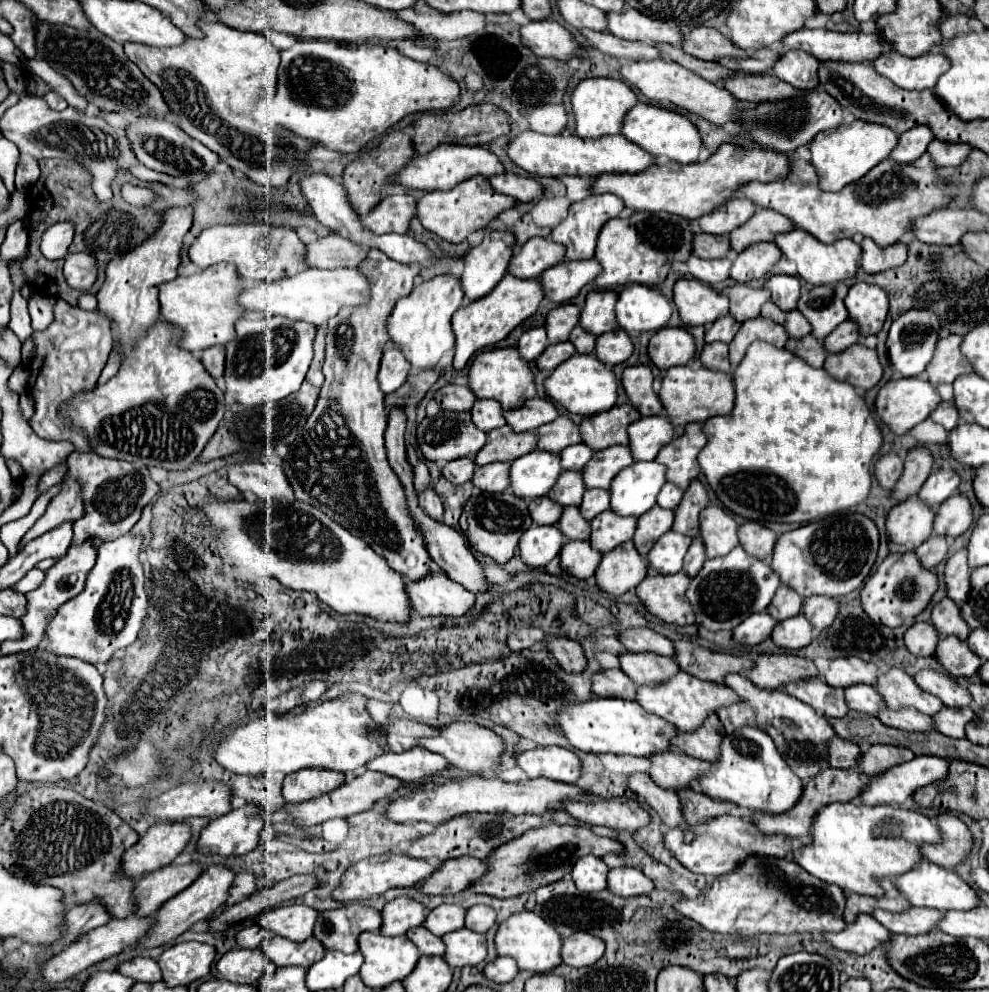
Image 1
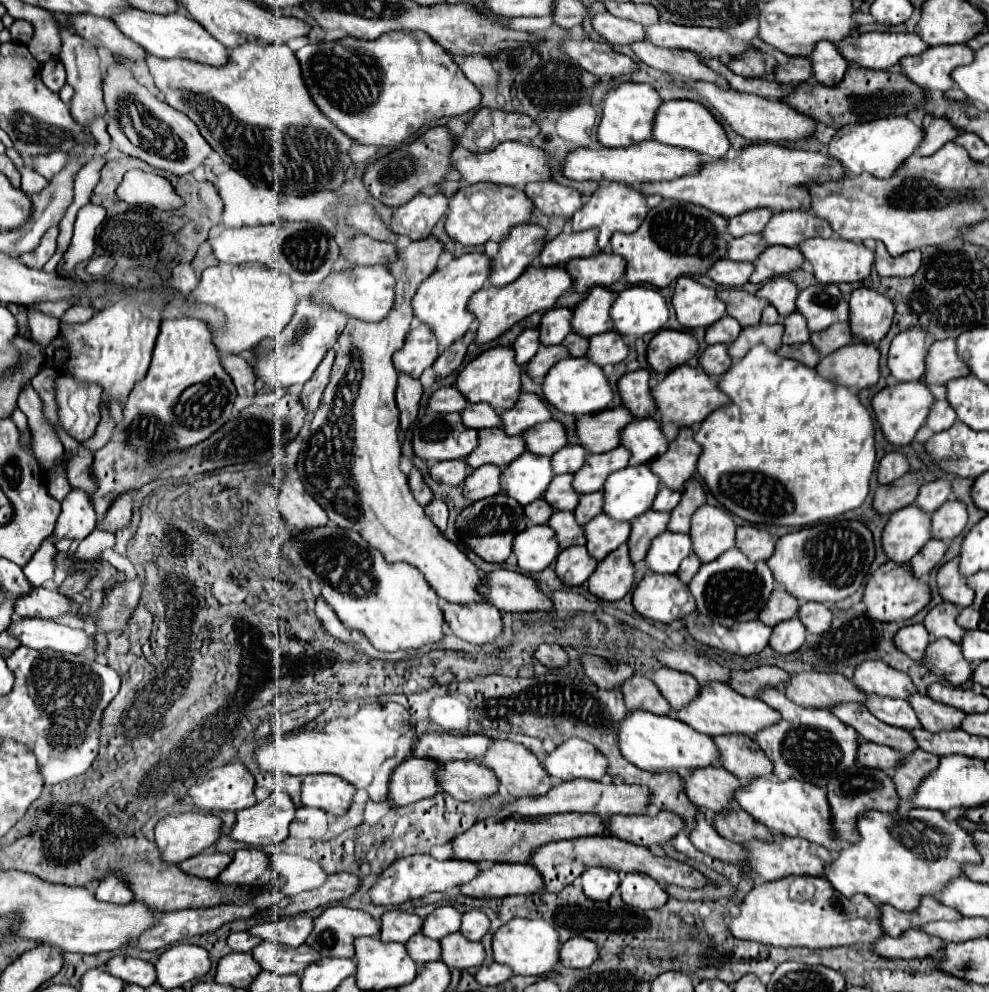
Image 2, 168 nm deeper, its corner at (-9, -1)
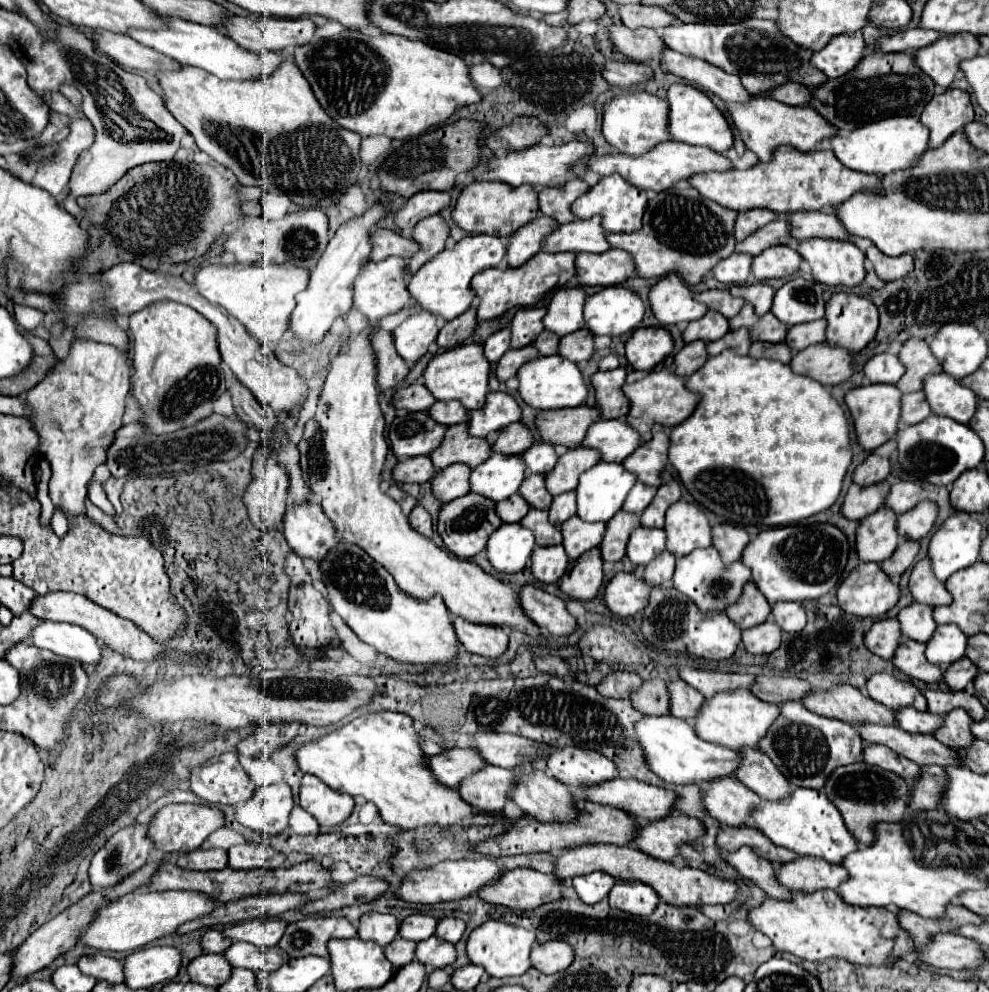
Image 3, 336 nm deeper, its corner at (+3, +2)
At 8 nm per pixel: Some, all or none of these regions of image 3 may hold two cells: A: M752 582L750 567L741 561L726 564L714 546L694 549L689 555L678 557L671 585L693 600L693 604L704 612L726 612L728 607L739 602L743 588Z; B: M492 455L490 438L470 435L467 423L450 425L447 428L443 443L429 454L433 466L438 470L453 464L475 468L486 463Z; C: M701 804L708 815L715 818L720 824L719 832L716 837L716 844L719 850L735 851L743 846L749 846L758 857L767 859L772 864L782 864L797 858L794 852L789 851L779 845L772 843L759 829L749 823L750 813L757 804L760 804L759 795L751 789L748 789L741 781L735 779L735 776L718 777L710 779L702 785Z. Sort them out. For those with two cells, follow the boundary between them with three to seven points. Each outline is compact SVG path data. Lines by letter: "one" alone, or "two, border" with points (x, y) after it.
A: one
B: one
C: two, border (748, 823), (734, 825), (720, 826)

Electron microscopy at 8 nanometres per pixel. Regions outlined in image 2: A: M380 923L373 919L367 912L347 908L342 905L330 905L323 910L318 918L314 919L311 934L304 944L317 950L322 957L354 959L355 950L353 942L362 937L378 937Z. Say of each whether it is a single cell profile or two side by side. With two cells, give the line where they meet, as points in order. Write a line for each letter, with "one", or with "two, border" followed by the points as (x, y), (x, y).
A: one

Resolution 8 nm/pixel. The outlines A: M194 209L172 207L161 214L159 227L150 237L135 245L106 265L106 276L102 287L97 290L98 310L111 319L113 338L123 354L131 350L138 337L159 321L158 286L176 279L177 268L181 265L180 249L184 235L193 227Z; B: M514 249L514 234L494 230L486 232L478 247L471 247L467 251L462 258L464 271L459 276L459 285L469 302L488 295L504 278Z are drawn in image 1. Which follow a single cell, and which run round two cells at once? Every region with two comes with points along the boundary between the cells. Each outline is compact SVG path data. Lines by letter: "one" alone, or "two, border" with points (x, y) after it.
A: one
B: one

